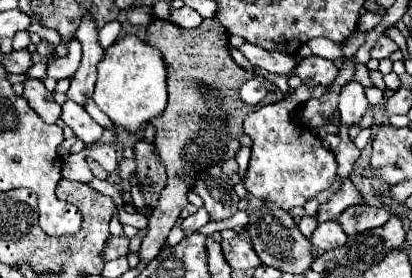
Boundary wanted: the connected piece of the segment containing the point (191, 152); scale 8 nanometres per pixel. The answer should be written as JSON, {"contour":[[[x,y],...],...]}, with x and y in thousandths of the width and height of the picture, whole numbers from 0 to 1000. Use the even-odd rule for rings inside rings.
{"contour":[[[364,79],[364,94],[354,101],[354,158],[388,173],[398,223],[403,223],[403,252],[408,252],[408,381],[393,403],[388,424],[369,432],[369,446],[379,453],[379,489],[374,489],[374,518],[379,540],[403,597],[408,619],[408,662],[388,698],[388,719],[379,734],[379,748],[369,755],[369,777],[359,791],[359,820],[354,820],[354,856],[345,863],[345,892],[340,892],[340,935],[345,942],[364,942],[374,935],[374,921],[383,921],[383,906],[398,892],[408,835],[417,827],[422,799],[437,784],[437,763],[456,741],[456,691],[466,683],[471,655],[481,647],[485,619],[495,619],[500,604],[515,604],[544,576],[558,576],[573,561],[573,547],[583,540],[583,511],[578,496],[587,489],[587,432],[592,417],[626,388],[621,381],[602,381],[587,367],[583,353],[583,309],[607,288],[621,281],[617,259],[583,245],[563,201],[558,201],[558,158],[553,158],[553,115],[534,79],[519,79],[519,115],[461,115],[447,108],[417,79]]]}

